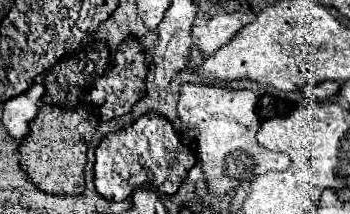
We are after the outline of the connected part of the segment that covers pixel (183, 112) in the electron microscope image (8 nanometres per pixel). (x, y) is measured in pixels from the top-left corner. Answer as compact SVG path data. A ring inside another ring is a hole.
M183 82L179 86L179 104L177 104L177 114L181 118L181 128L183 128L183 138L189 144L191 140L197 142L197 154L219 154L219 162L229 162L229 168L245 168L245 174L265 174L269 170L275 170L275 152L269 152L261 148L257 142L255 134L259 128L259 116L255 112L259 96L251 88L223 88L223 86L209 86L209 84L189 84Z

